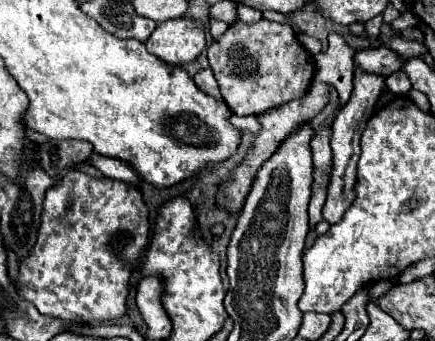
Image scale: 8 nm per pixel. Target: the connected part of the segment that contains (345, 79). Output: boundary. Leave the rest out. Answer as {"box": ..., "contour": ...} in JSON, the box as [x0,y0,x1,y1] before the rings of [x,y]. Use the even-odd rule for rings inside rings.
{"box":[313,34,353,106],"contour":[[[333,34],[329,38],[327,52],[315,56],[315,68],[317,68],[317,72],[315,72],[313,78],[315,80],[327,80],[327,82],[331,82],[335,86],[337,94],[339,94],[339,106],[343,106],[349,100],[351,88],[353,88],[353,48],[349,48],[339,34]]]}

